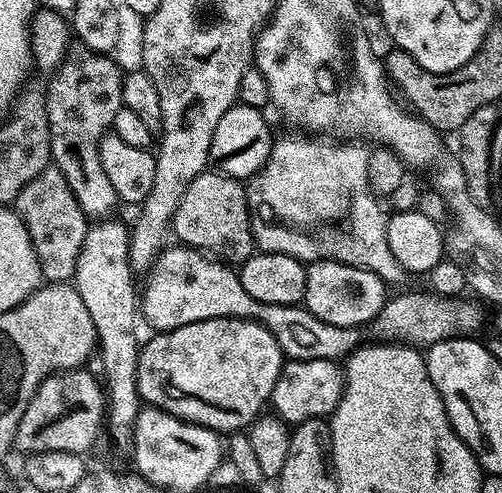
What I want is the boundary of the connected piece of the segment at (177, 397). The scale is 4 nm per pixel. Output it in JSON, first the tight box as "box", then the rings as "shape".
{"box":[136,317,285,435],"shape":[[[240,317],[206,319],[157,332],[149,341],[145,340],[138,355],[136,386],[145,406],[166,411],[191,425],[212,429],[217,435],[231,435],[247,430],[261,416],[263,409],[260,408],[269,404],[285,360],[274,335],[257,321],[243,321]]]}

